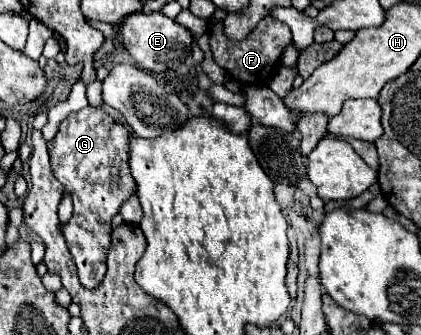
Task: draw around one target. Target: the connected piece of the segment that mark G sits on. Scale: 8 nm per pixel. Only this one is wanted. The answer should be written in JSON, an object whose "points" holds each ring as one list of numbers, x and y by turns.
{"points":[[87,106,79,112,69,114,61,122,57,136,47,144,53,176,63,184,65,192,71,194,71,200,73,200,73,216,67,224,61,224,61,234,77,266,79,282,89,290,97,288,97,284,101,284,107,272,105,260,107,260,107,250,111,246,111,230,113,230,111,220,115,214,119,214,119,208,123,206,123,202,127,202,129,196,135,194,135,180,129,170,129,140,131,140,131,134,127,126,113,120,113,116,109,116,105,110]]}

